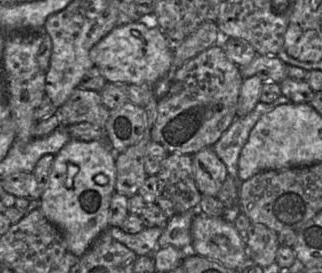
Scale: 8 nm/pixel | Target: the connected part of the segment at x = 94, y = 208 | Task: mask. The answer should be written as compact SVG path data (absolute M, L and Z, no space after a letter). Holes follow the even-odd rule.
M71 139L55 155L50 175L49 183L40 198L40 209L45 217L55 224L63 233L67 252L82 256L95 241L95 239L105 230L109 229L109 212L111 198L116 184L116 154L110 148L108 142L100 140L79 141ZM104 174L108 177L106 185L98 185L95 177Z

